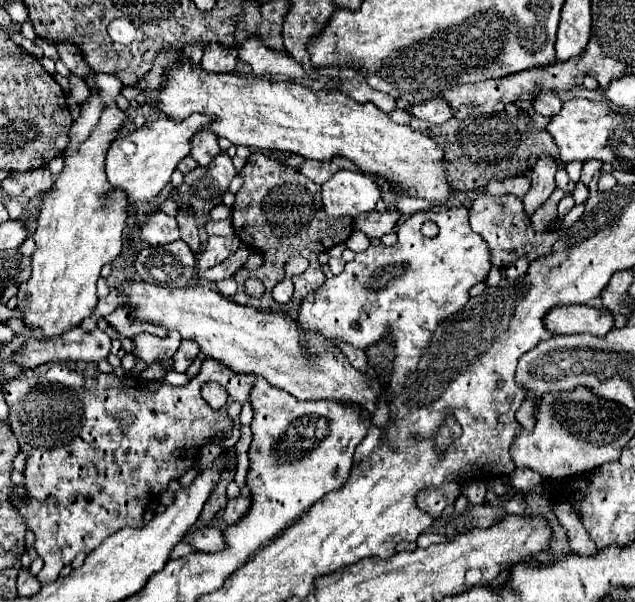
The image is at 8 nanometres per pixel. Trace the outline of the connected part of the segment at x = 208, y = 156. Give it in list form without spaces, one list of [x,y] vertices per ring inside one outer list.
[[[209,128],[195,134],[191,156],[193,156],[201,166],[209,166],[219,152],[221,152],[221,148],[219,148],[219,144],[217,144],[217,136],[213,136],[213,132],[209,132]]]

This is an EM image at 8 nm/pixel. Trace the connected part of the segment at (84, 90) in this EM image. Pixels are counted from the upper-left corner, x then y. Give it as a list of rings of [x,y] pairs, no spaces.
[[[69,74],[69,84],[71,84],[71,100],[69,102],[81,104],[89,96],[89,88],[87,88],[85,80],[75,74]]]

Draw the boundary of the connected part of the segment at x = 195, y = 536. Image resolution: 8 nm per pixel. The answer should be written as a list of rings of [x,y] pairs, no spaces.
[[[205,526],[205,528],[193,528],[183,542],[195,546],[199,552],[221,552],[221,548],[225,548],[225,540],[223,540],[223,532],[219,528],[213,526]]]

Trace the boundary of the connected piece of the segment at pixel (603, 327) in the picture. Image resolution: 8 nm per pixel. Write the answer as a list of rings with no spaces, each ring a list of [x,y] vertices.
[[[583,304],[557,306],[545,314],[545,328],[551,328],[553,334],[589,332],[595,336],[605,336],[613,328],[613,316],[605,310]]]

